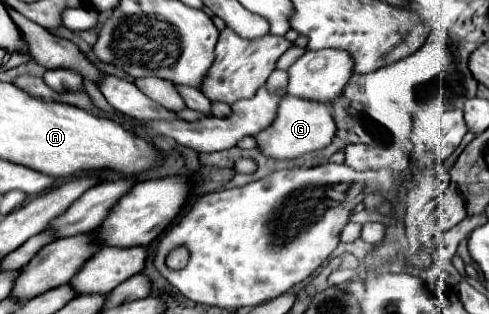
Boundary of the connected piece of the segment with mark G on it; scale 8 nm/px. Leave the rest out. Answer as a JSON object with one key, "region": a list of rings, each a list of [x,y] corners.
{"region":[[[288,95],[280,101],[278,117],[274,119],[274,123],[256,135],[256,143],[260,153],[266,155],[268,159],[284,161],[328,147],[334,139],[334,133],[336,133],[336,123],[328,111],[328,105]]]}

